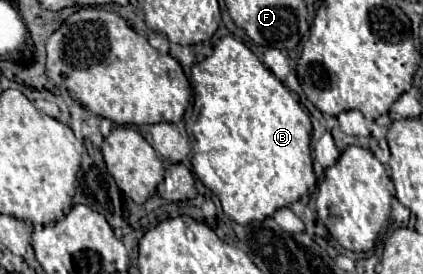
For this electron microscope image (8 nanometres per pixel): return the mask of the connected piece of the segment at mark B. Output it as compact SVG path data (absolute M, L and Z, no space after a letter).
M224 36L214 48L214 54L192 68L192 82L194 112L192 122L186 122L187 133L194 141L192 171L220 198L224 214L238 224L250 224L300 200L308 192L308 186L316 182L310 156L312 124L290 90L252 54L250 48L232 36Z

